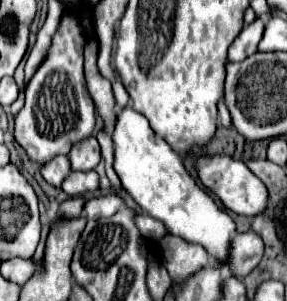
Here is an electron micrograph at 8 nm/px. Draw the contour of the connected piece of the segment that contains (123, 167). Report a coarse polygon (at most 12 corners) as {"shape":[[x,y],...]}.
{"shape":[[131,107],[113,169],[171,235],[227,257],[233,219]]}

